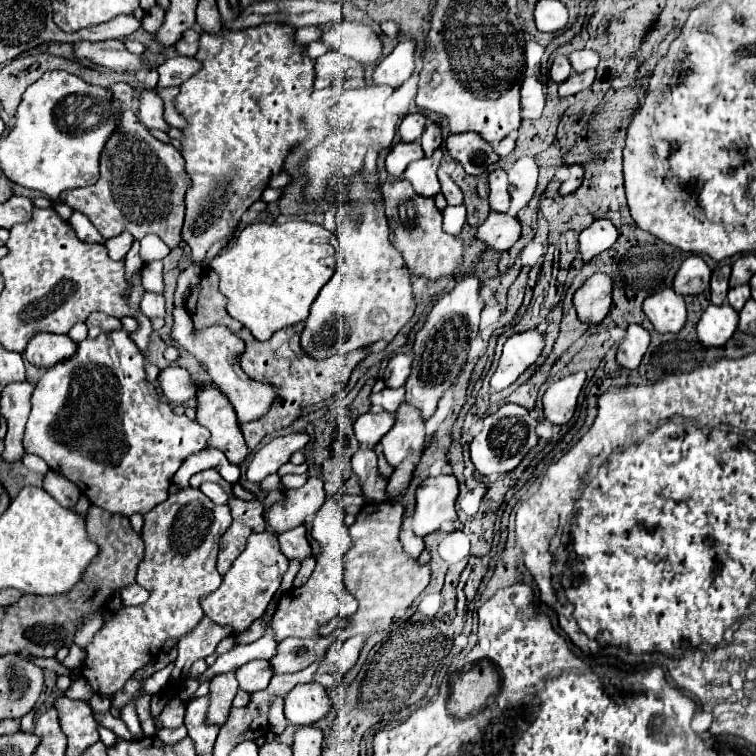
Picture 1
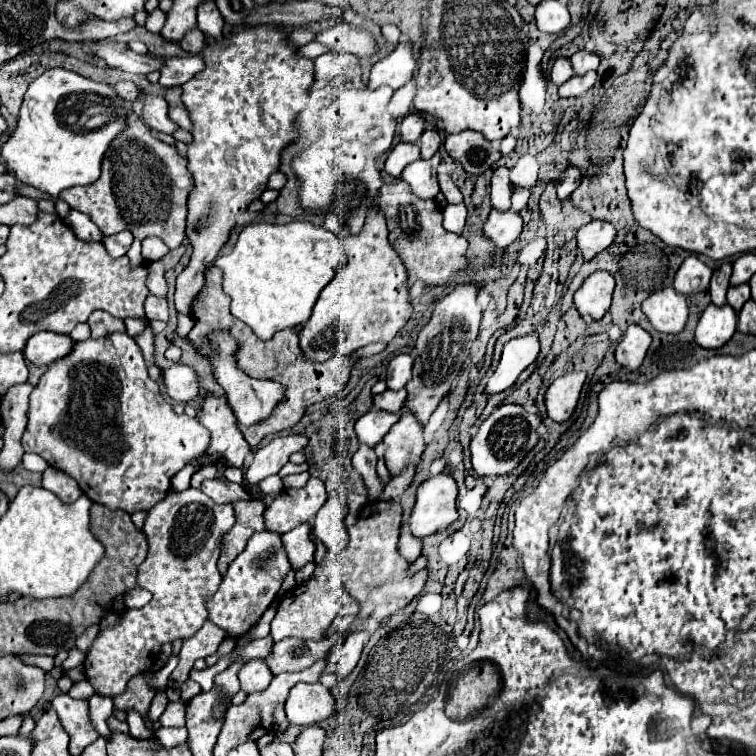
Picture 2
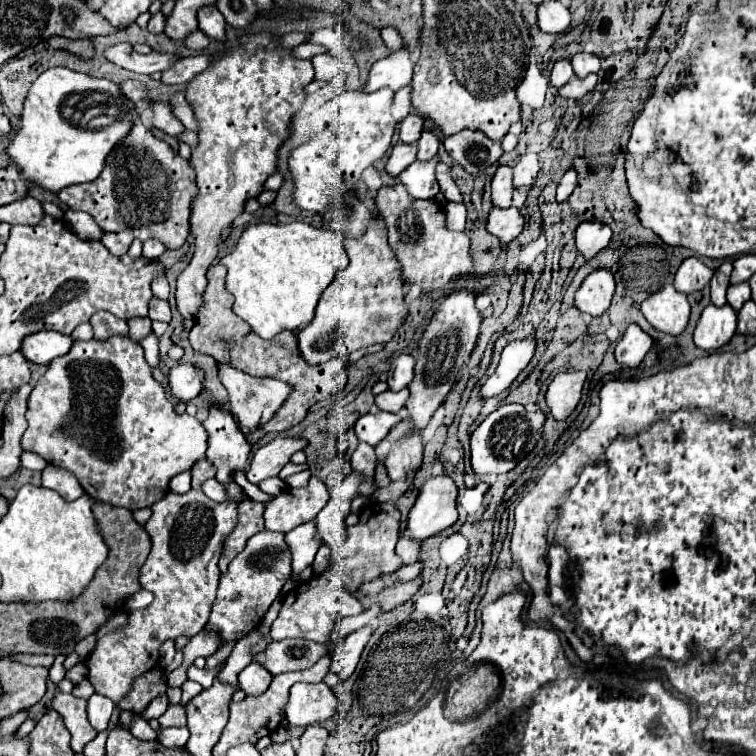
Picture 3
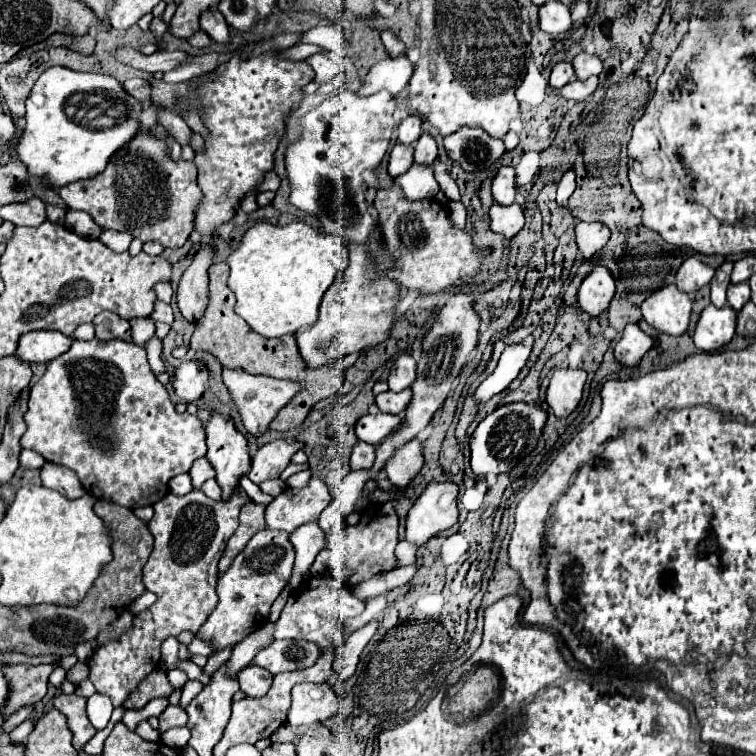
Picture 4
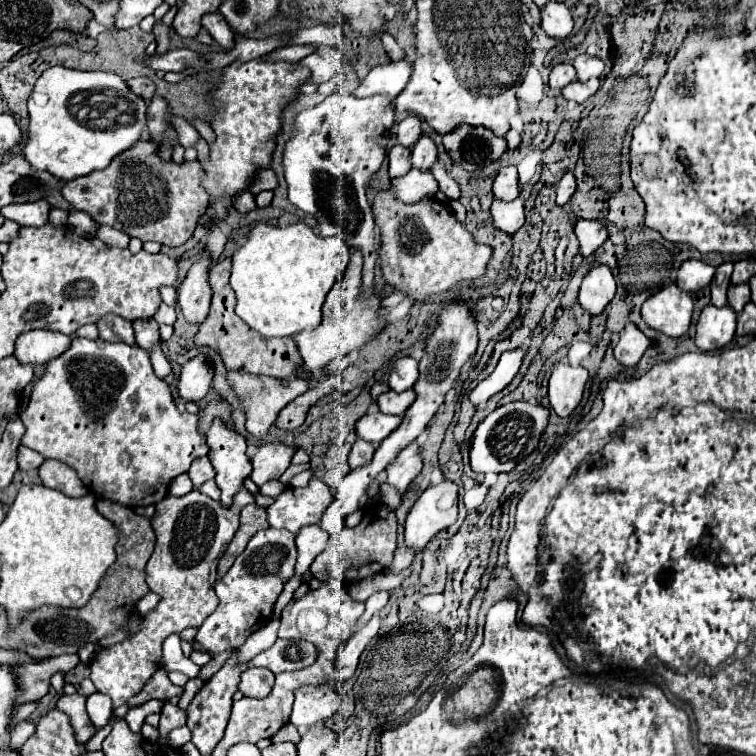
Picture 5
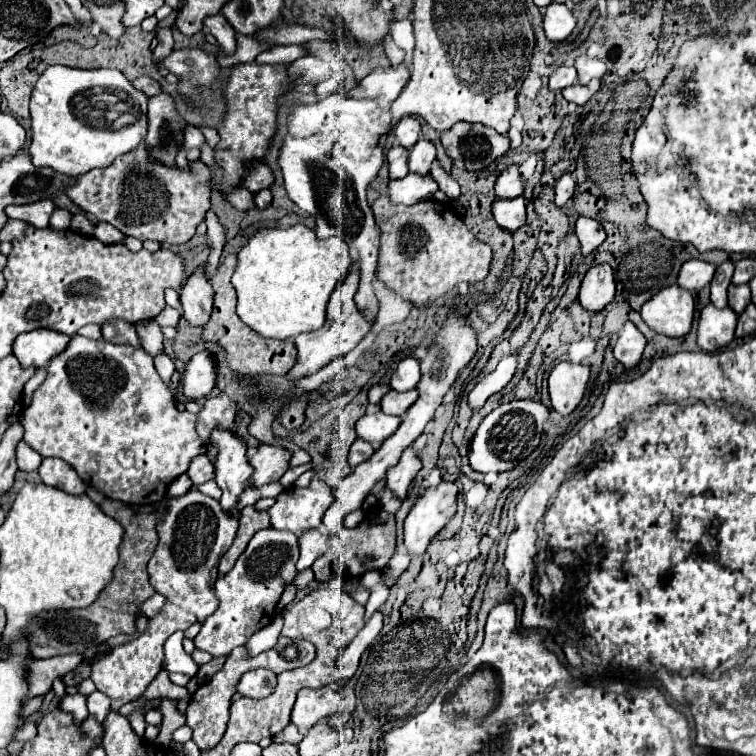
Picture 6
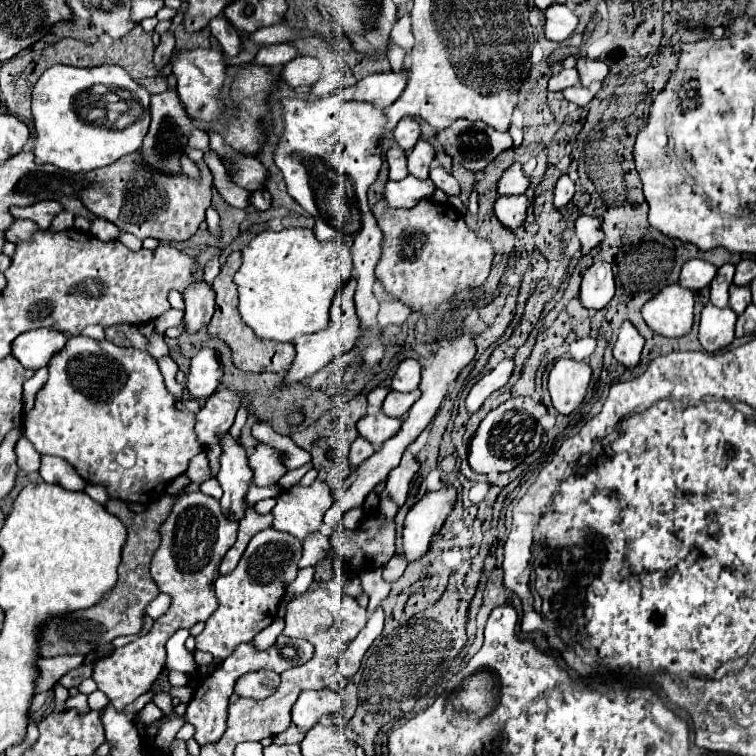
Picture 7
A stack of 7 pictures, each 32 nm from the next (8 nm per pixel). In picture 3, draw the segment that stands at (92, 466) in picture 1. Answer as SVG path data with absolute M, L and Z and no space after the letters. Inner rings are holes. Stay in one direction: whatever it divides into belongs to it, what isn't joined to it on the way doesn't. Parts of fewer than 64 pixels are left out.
M112 336L108 340L88 340L88 342L74 342L70 352L66 356L60 356L58 360L50 362L48 364L48 370L46 374L36 382L32 394L30 394L30 400L28 400L28 412L26 412L26 420L28 420L28 430L24 432L22 436L22 448L24 450L30 450L30 452L36 452L40 454L48 464L54 464L54 466L60 466L60 468L66 468L70 472L76 474L78 482L82 484L82 488L86 490L88 496L92 496L94 500L98 502L108 502L108 504L114 504L114 506L122 506L122 508L128 508L128 510L138 510L138 508L146 508L146 506L152 506L154 502L158 502L160 498L166 496L168 492L168 482L172 476L184 472L184 470L190 470L192 464L200 458L204 458L206 454L206 440L208 440L208 434L202 426L202 422L194 416L188 416L188 414L176 414L174 412L174 406L172 402L168 400L162 384L158 384L152 376L152 368L146 364L146 358L144 358L144 352L142 352L142 346L136 344L134 340L130 340L128 336ZM80 428L86 428L86 430L100 430L106 438L108 438L108 444L104 446L88 446L86 444L86 436L82 436L78 430Z

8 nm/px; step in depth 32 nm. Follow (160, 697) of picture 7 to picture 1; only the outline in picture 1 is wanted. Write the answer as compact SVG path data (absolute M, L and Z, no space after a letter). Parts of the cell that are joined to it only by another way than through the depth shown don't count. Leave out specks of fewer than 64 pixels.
M180 698L171 699L164 706L162 714L160 714L160 722L162 726L182 726L184 724L186 706Z

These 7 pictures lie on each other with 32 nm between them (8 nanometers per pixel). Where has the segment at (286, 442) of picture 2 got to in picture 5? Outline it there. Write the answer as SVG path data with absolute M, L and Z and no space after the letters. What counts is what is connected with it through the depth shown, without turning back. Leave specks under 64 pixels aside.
M270 442L270 444L262 444L258 448L258 452L254 454L254 458L250 460L254 470L250 474L250 480L256 486L262 486L270 480L278 480L284 470L290 466L290 460L294 456L294 448L286 446L282 442Z

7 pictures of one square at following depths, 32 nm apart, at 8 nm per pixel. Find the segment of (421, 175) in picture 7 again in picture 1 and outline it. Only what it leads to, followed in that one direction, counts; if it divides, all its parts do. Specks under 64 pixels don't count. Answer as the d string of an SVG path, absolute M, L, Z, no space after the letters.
M428 124L422 138L420 138L424 156L432 156L432 152L442 144L442 132L438 128L438 124Z

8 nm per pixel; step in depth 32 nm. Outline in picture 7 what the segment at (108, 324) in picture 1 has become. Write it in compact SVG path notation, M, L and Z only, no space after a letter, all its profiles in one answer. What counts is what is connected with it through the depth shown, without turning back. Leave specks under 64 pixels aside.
M130 324L106 328L106 340L110 340L116 346L134 346L138 350L148 350L148 340L140 334L140 328Z

